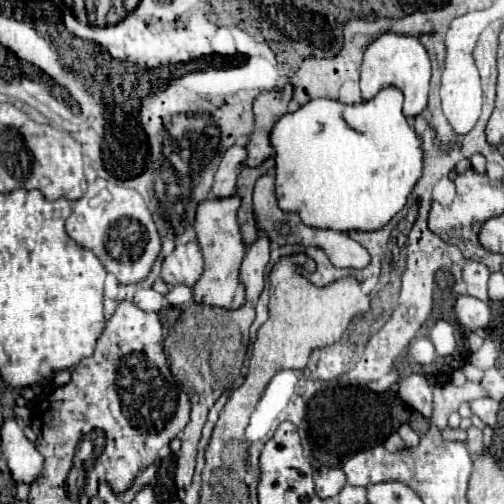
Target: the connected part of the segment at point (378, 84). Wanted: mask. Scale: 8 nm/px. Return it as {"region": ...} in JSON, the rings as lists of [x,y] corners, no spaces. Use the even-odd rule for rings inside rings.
{"region":[[[383,33],[365,51],[363,67],[361,67],[361,97],[363,101],[369,101],[377,95],[377,91],[385,87],[397,87],[405,97],[403,101],[405,117],[413,119],[421,115],[423,109],[427,107],[429,79],[431,79],[431,61],[419,39],[395,35],[395,33]]]}

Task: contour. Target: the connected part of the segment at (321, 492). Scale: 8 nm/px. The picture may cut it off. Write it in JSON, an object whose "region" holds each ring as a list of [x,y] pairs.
{"region":[[[337,467],[337,469],[329,469],[329,473],[319,473],[315,477],[315,491],[319,495],[319,499],[329,499],[335,497],[343,487],[345,487],[345,473]]]}

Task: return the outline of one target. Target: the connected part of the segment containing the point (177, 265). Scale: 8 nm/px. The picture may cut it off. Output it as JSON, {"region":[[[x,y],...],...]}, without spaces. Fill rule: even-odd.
{"region":[[[195,241],[177,245],[171,255],[165,257],[161,267],[161,279],[175,287],[175,285],[187,285],[193,287],[203,273],[203,255]]]}

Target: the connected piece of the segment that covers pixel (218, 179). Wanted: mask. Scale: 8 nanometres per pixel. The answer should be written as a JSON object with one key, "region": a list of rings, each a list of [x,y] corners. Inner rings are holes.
{"region":[[[229,147],[225,151],[215,173],[215,179],[213,179],[213,187],[211,187],[211,193],[217,197],[217,199],[223,199],[223,197],[231,197],[235,191],[237,191],[237,175],[239,175],[239,169],[241,169],[241,163],[245,161],[247,157],[247,151],[245,147]]]}

